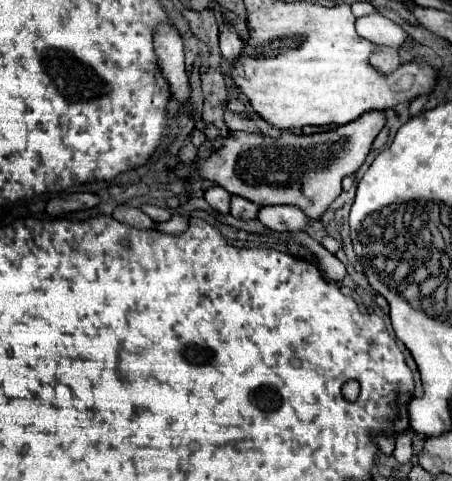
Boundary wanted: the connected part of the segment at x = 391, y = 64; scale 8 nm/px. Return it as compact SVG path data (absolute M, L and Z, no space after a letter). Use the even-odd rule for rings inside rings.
M374 47L372 55L370 55L370 65L374 65L376 71L382 71L386 75L390 75L390 71L396 71L396 67L400 65L400 57L398 57L398 49L392 47Z

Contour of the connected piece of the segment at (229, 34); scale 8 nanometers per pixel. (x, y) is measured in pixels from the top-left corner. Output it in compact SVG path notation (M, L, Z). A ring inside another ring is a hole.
M222 21L220 25L220 51L224 57L236 57L242 51L242 39L230 21Z

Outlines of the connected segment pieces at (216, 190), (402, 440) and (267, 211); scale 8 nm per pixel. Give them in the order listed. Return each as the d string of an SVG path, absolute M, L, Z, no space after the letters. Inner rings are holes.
M218 185L210 187L206 193L204 193L204 199L208 201L208 205L220 213L228 213L230 211L230 193Z
M408 429L396 436L393 456L401 464L410 462L413 457L412 439L414 434L415 432L412 429Z
M270 205L270 207L260 207L258 221L272 231L284 233L284 231L302 231L308 217L298 207Z

